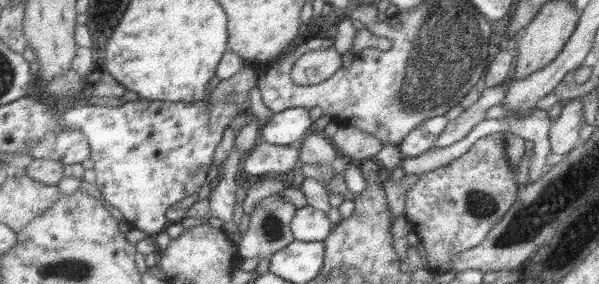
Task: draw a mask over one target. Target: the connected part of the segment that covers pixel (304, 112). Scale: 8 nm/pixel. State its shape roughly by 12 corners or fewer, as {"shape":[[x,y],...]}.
{"shape":[[310,109],[273,113],[261,140],[294,144],[312,131]]}

